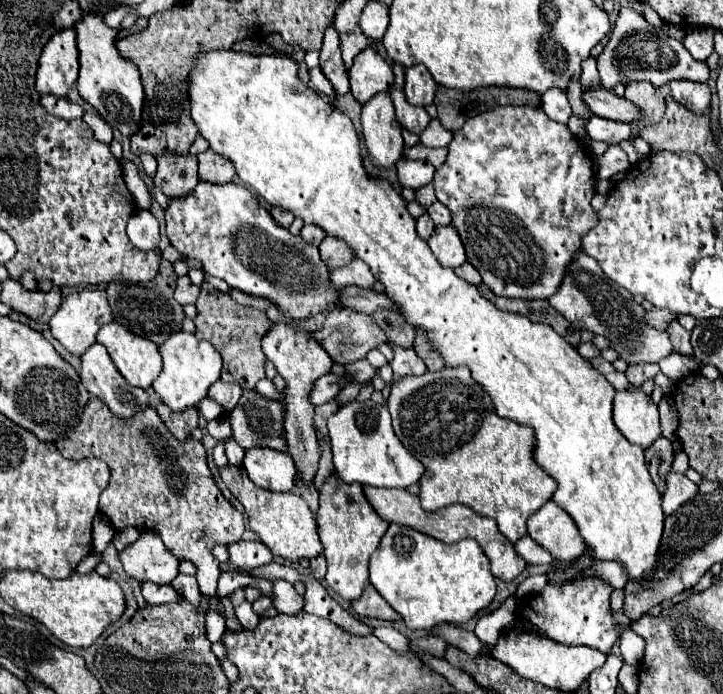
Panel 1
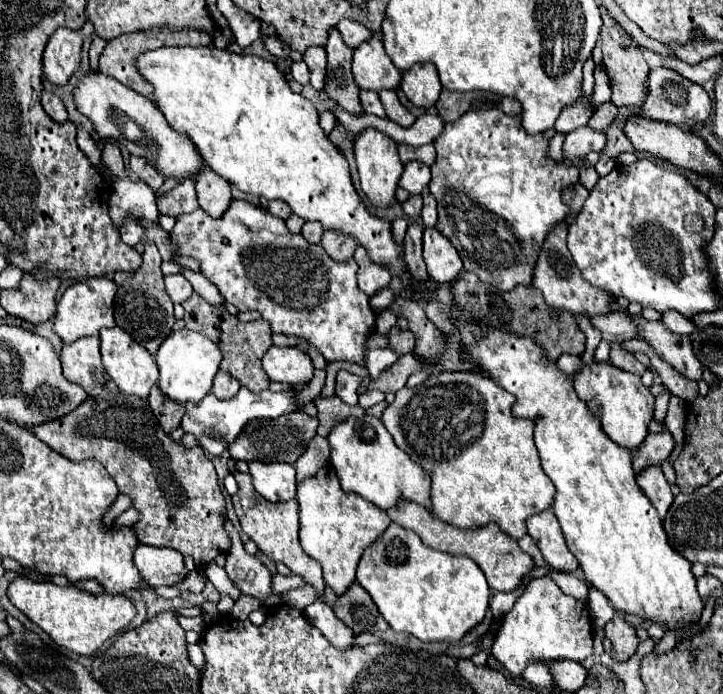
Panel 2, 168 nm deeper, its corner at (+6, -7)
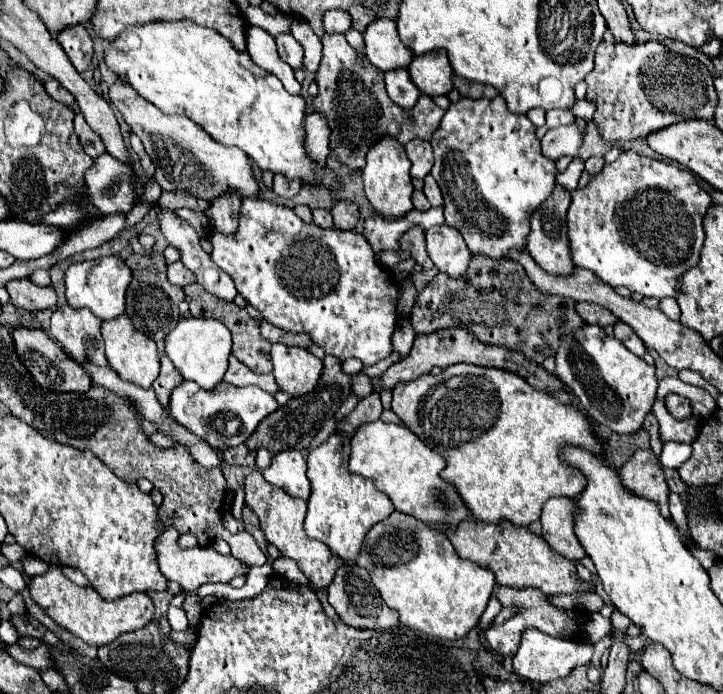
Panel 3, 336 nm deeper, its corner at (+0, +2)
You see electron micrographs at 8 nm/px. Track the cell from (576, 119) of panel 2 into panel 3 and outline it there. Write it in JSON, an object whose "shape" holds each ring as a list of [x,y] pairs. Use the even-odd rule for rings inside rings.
{"shape":[[[548,110],[546,112],[546,126],[549,129],[558,128],[558,126],[564,126],[564,124],[572,124],[576,118],[570,110]]]}

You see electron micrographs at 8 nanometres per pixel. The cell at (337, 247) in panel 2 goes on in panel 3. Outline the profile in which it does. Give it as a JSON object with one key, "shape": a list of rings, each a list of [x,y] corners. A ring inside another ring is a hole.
{"shape":[[[338,200],[336,206],[332,208],[332,216],[334,216],[334,224],[340,230],[352,230],[358,222],[358,206],[354,202],[346,202],[346,200]]]}

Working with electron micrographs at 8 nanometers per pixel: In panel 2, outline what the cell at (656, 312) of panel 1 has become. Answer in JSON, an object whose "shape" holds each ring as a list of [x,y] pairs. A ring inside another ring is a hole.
{"shape":[[[614,311],[604,317],[594,317],[592,325],[600,329],[602,339],[608,343],[620,343],[626,339],[634,339],[638,335],[638,325],[634,323],[630,313]]]}

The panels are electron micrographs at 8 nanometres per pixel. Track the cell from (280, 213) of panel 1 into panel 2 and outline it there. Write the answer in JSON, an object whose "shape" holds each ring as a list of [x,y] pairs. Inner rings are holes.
{"shape":[[[270,201],[268,203],[268,211],[274,215],[274,217],[280,217],[280,219],[288,219],[290,217],[290,207],[286,205],[286,203],[282,203],[282,201]]]}

